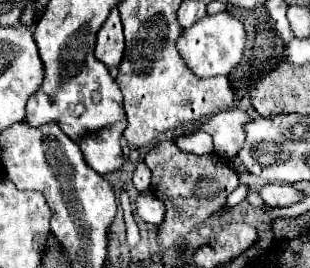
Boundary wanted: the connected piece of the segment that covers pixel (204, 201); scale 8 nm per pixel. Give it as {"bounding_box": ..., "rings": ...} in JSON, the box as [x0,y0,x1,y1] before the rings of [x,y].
{"bounding_box":[144,139,240,249],"rings":[[[162,139],[154,143],[144,161],[152,171],[150,189],[166,205],[166,219],[160,225],[158,233],[158,243],[162,249],[180,243],[194,229],[198,229],[212,213],[216,213],[226,203],[226,197],[240,185],[238,173],[230,169],[230,159],[218,153],[194,155],[180,151],[174,139]]]}

